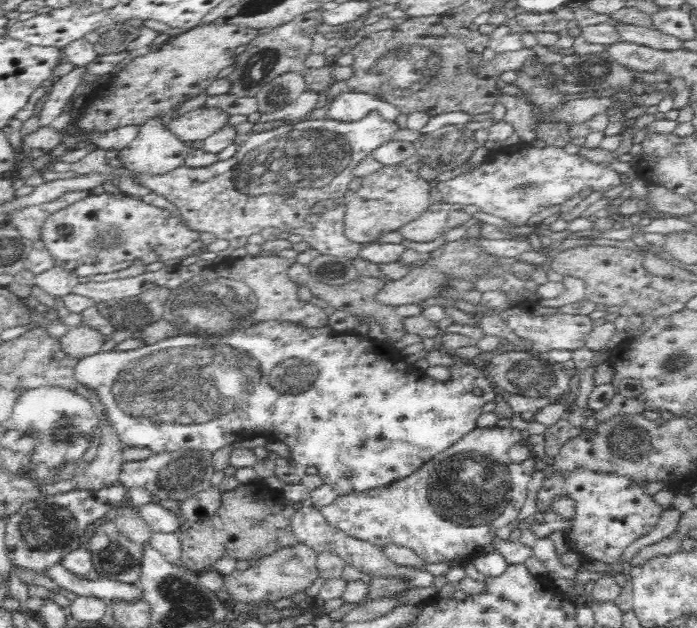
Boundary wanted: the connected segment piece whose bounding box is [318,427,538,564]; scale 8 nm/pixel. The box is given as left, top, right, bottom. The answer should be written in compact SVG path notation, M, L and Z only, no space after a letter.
M474 427L466 437L436 454L410 476L377 489L339 495L334 502L319 507L318 510L330 526L340 528L355 539L374 543L379 549L386 545L406 547L418 553L418 557L426 564L460 560L468 554L481 551L494 539L498 528L519 520L518 514L524 506L528 483L535 472L534 464L538 459L532 455L521 463L510 461L510 447L523 442L520 432L514 427Z

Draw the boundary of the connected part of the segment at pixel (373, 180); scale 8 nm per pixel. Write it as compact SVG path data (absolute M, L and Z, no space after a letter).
M384 166L362 180L352 198L345 201L345 236L354 243L378 241L382 234L399 231L419 218L430 205L430 184L406 166Z

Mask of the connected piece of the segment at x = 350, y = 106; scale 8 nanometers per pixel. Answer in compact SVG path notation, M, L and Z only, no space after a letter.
M347 91L336 95L330 101L326 118L340 122L356 122L369 113L379 114L388 122L395 122L401 114L400 109L372 94Z

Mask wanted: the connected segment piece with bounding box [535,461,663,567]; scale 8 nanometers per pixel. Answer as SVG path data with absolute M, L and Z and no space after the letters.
M551 461L543 469L545 481L536 493L536 517L551 512L551 502L562 494L570 497L576 505L572 525L563 531L570 548L576 548L577 554L585 565L592 567L610 567L619 563L622 553L636 540L652 532L658 524L662 507L648 495L644 488L650 482L636 485L629 478L618 474L592 473L590 470L577 469L563 476L554 472Z

